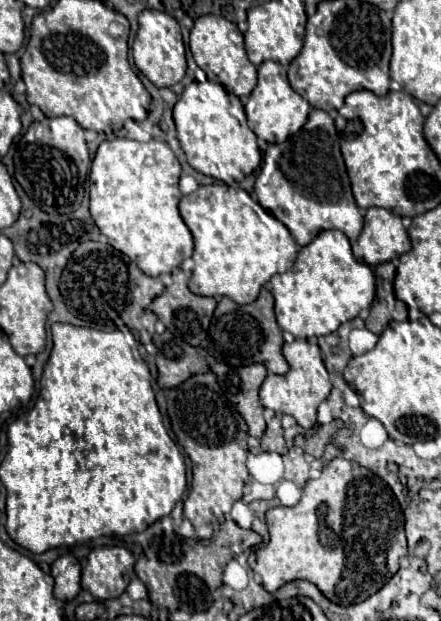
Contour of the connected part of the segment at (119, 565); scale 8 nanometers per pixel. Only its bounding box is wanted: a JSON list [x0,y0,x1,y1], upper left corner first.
[81,546,135,600]

